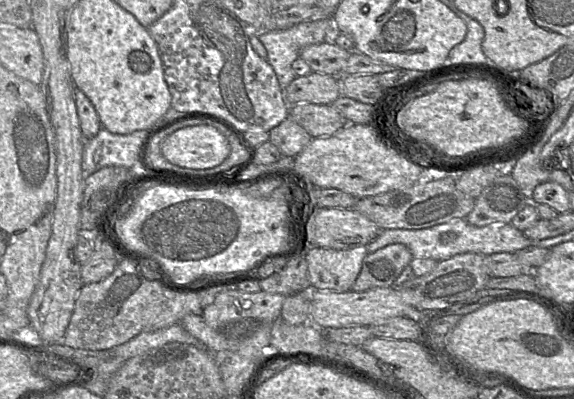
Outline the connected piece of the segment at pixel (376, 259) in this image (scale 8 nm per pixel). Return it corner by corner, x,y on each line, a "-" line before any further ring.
401,243
390,244
368,253
351,290
362,292
371,288
392,286
412,259
408,247

